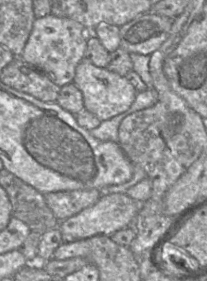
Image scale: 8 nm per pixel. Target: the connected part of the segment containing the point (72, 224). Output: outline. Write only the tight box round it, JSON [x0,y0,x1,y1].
[58,193,139,242]

